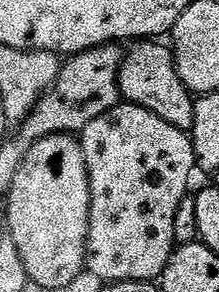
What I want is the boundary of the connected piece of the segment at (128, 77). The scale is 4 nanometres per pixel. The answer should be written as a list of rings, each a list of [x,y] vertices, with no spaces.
[[[138,41],[131,51],[125,52],[120,69],[120,93],[128,103],[156,113],[156,117],[164,117],[168,125],[176,125],[176,129],[190,133],[194,129],[194,100],[190,90],[180,81],[180,73],[176,69],[173,50],[162,41]]]

